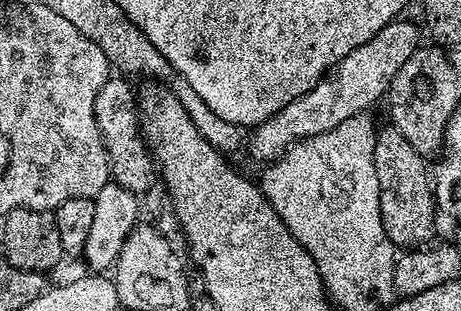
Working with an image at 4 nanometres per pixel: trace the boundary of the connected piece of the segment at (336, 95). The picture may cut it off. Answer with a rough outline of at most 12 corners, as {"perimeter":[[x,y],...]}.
{"perimeter":[[389,22],[248,135],[273,163],[366,113],[419,49]]}

